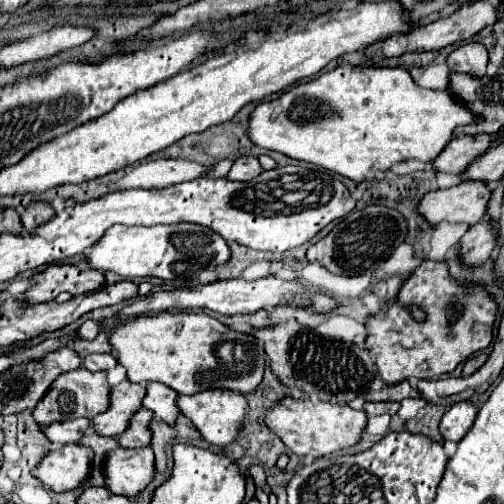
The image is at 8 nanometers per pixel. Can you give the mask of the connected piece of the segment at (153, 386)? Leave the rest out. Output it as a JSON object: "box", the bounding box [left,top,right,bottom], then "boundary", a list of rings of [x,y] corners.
{"box":[143,382,179,424],"boundary":[[[147,382],[147,394],[143,398],[143,406],[149,408],[159,420],[167,424],[175,424],[175,418],[179,414],[179,408],[175,406],[175,390],[159,384],[159,382]]]}

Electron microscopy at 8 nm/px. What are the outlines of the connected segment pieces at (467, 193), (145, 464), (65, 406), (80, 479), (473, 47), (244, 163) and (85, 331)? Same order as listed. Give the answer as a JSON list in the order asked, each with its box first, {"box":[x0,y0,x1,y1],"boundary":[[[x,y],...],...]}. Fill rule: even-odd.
[{"box":[417,182,491,224],"boundary":[[[461,182],[453,188],[427,192],[419,204],[417,212],[431,224],[439,222],[463,222],[477,224],[485,212],[491,190],[483,182]]]},{"box":[105,448,155,496],"boundary":[[[115,448],[105,456],[105,488],[113,494],[137,496],[155,476],[151,448]]]},{"box":[33,366,109,426],"boundary":[[[79,366],[71,372],[61,374],[51,384],[49,392],[35,406],[33,418],[39,426],[47,426],[47,422],[59,420],[59,418],[93,418],[95,414],[101,414],[103,410],[107,410],[107,398],[109,398],[107,372],[89,372],[87,368]]]},{"box":[31,444,93,492],"boundary":[[[67,444],[59,450],[45,454],[41,462],[31,470],[31,474],[39,482],[43,482],[45,488],[53,492],[67,492],[87,482],[91,460],[93,460],[91,448]]]},{"box":[447,42,489,76],"boundary":[[[475,42],[475,44],[463,44],[457,50],[453,50],[447,58],[447,66],[453,72],[467,72],[473,76],[483,76],[487,60],[489,60],[487,48]]]},{"box":[229,156,263,182],"boundary":[[[241,156],[233,162],[233,168],[229,172],[229,180],[239,180],[239,182],[247,182],[255,176],[259,176],[263,172],[263,168],[259,166],[259,160],[255,156]]]},{"box":[79,320,99,340],"boundary":[[[87,320],[81,328],[79,328],[79,336],[81,338],[87,338],[87,340],[93,340],[95,336],[97,336],[97,332],[99,332],[99,324],[97,322],[93,322],[93,320]]]}]

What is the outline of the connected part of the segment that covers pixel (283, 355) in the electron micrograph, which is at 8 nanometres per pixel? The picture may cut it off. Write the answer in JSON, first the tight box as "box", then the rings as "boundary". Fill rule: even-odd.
{"box":[251,320,421,404],"boundary":[[[295,320],[251,330],[251,336],[263,342],[273,372],[287,386],[297,386],[311,398],[333,404],[347,404],[357,396],[369,402],[401,402],[403,398],[421,398],[419,390],[413,388],[409,382],[399,382],[399,386],[387,386],[379,378],[379,370],[365,348],[359,348],[353,342],[347,344],[329,336],[315,334],[313,330]]]}

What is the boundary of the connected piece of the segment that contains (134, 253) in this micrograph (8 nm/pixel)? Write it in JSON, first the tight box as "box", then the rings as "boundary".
{"box":[85,224,231,280],"boundary":[[[159,224],[159,226],[111,226],[99,242],[85,254],[85,264],[101,270],[115,272],[123,278],[157,276],[161,280],[195,280],[203,268],[225,264],[231,256],[227,242],[205,226],[195,224]]]}

